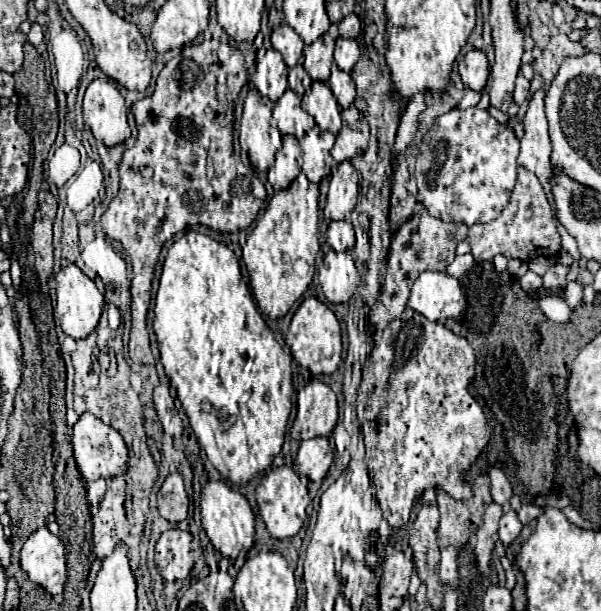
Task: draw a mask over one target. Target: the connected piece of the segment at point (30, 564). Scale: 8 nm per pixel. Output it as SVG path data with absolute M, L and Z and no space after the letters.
M40 526L28 536L20 552L20 564L28 578L48 594L62 594L66 582L66 550L62 540L46 526Z

